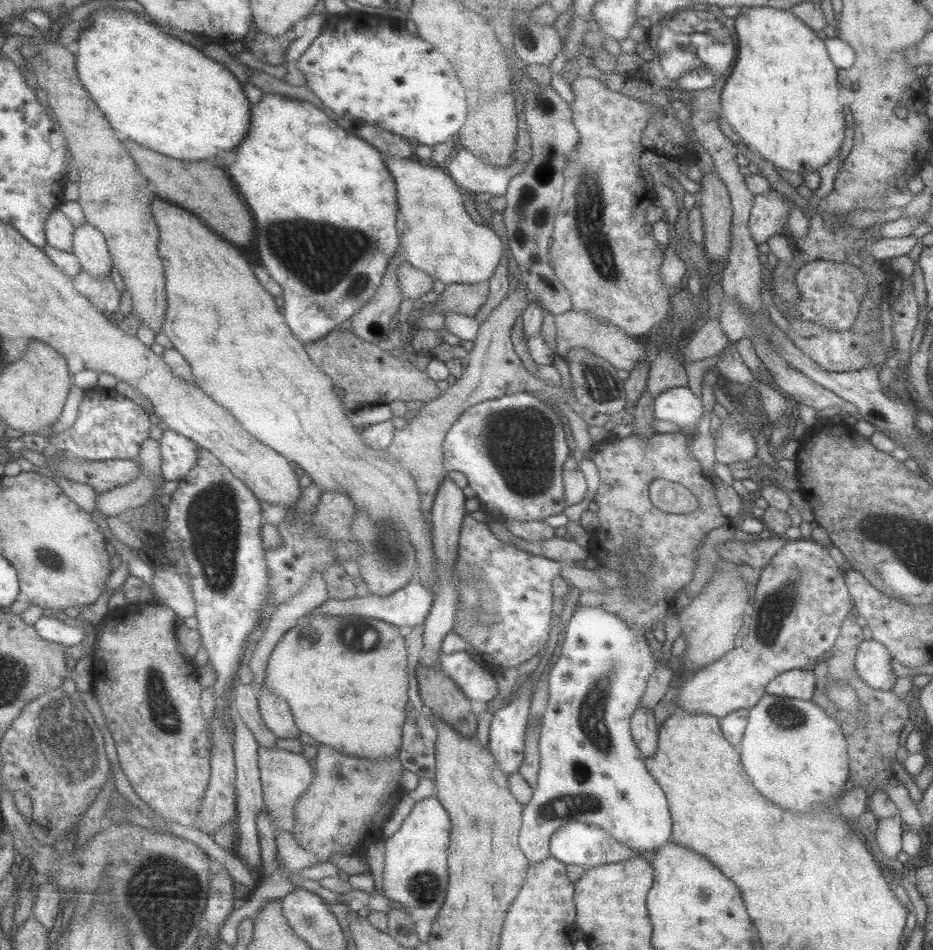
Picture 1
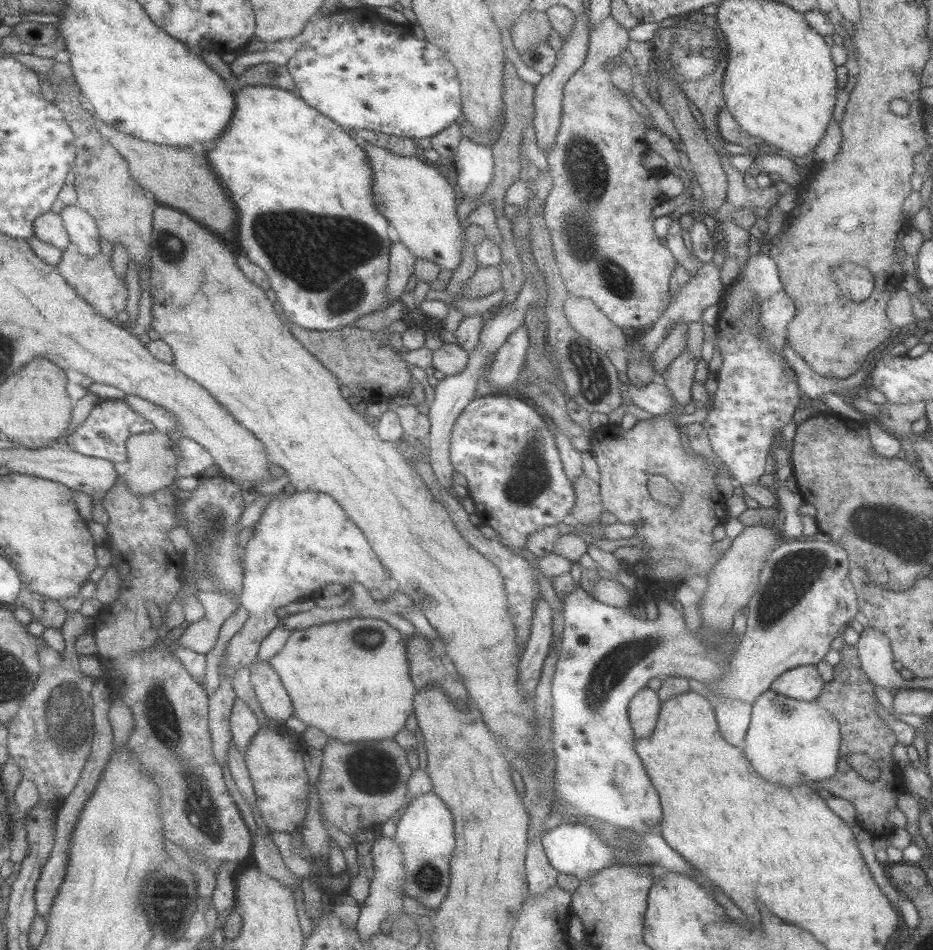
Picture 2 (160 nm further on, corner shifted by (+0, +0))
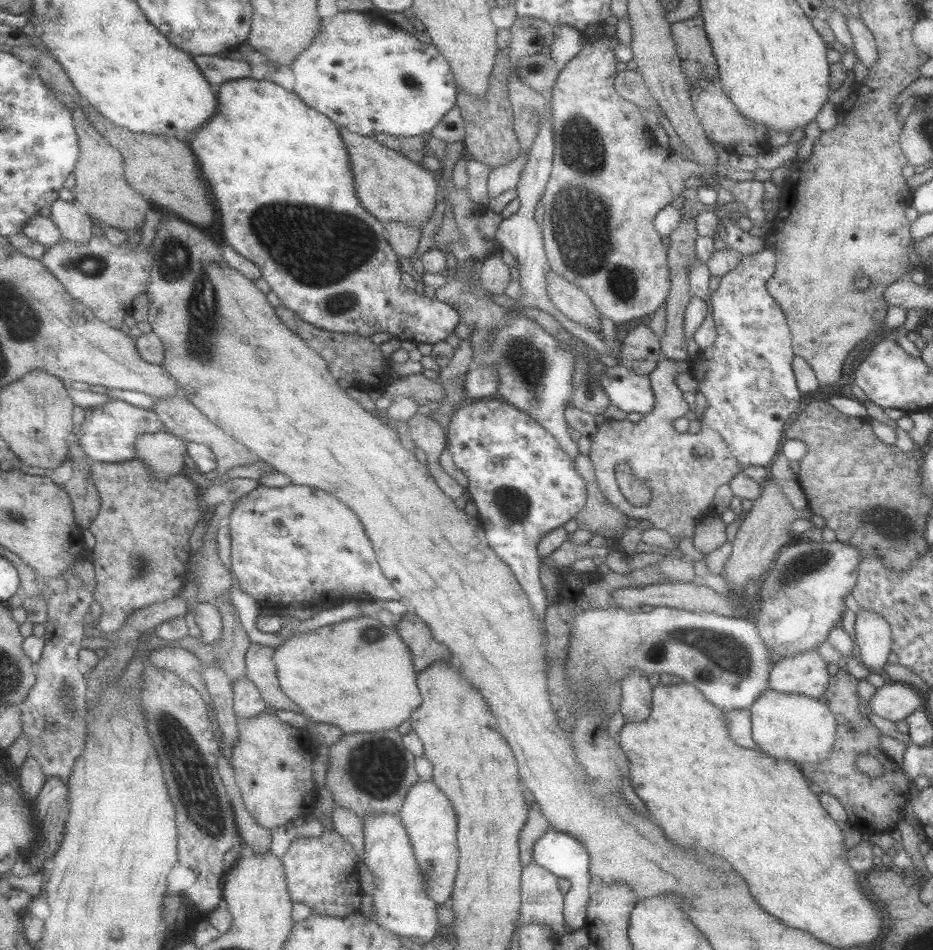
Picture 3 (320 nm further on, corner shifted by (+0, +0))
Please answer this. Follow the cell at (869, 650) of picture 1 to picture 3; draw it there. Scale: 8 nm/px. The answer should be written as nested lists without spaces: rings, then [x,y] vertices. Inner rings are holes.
[[[859,608],[855,614],[854,636],[860,652],[857,659],[869,671],[883,670],[892,645],[889,623],[876,612]]]

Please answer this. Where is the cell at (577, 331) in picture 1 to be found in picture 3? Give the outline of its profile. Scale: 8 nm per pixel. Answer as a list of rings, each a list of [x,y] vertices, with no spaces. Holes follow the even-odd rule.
[[[549,267],[545,271],[545,292],[553,306],[571,322],[596,333],[601,325],[597,309],[590,298],[574,284],[554,273]]]

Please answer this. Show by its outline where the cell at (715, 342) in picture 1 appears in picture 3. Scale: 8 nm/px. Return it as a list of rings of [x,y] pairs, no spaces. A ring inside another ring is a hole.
[[[661,359],[647,374],[651,390],[654,392],[653,409],[644,414],[643,418],[636,423],[628,420],[605,419],[602,424],[597,425],[595,434],[589,436],[591,445],[589,454],[586,455],[592,463],[596,484],[608,504],[617,508],[619,512],[623,512],[628,518],[646,520],[652,524],[652,528],[665,530],[673,538],[674,543],[678,541],[679,536],[692,538],[694,526],[705,519],[708,513],[711,514],[717,488],[728,484],[729,480],[741,470],[737,460],[727,452],[719,434],[713,436],[713,442],[711,442],[711,436],[705,436],[705,448],[703,448],[699,445],[699,438],[695,434],[689,434],[689,432],[680,434],[674,430],[673,420],[683,417],[689,410],[687,402],[681,395],[682,390],[674,385],[674,374],[683,371],[688,372],[688,361]],[[621,462],[625,462],[631,474],[649,488],[651,499],[647,505],[632,506],[621,495],[614,478],[615,466]]]

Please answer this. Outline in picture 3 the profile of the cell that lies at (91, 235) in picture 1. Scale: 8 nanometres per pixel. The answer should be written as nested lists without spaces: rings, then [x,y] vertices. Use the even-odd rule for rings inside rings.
[[[59,198],[50,207],[50,217],[60,228],[63,239],[87,244],[93,238],[92,216],[79,204]]]

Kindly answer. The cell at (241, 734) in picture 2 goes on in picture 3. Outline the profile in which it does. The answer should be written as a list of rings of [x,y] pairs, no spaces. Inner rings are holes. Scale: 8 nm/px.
[[[247,676],[232,682],[232,707],[236,718],[253,718],[263,713],[266,707],[257,687]]]

